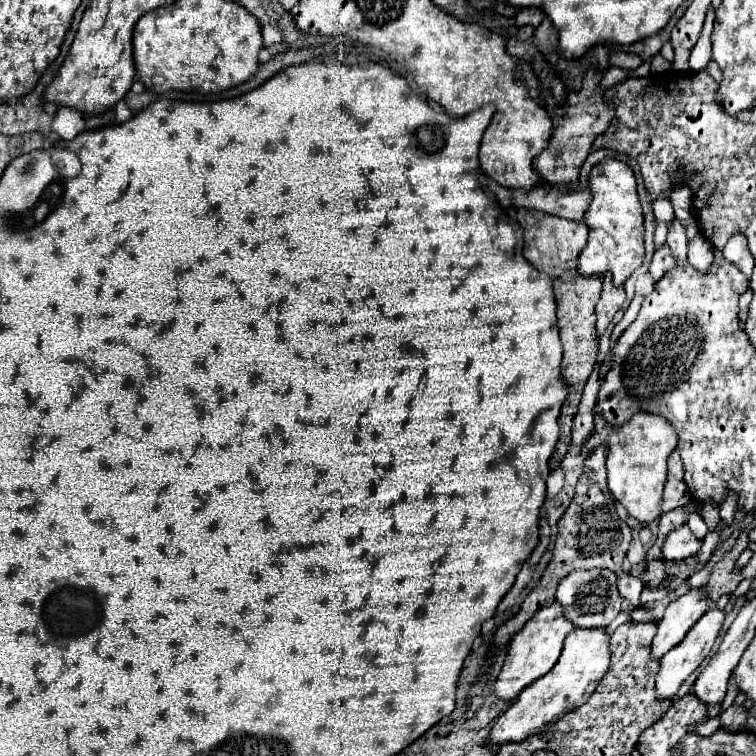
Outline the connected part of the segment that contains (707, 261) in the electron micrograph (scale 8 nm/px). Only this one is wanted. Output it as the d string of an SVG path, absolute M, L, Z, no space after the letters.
M697 234L695 240L689 242L689 264L697 270L697 272L707 272L707 268L711 268L713 262L713 250L707 244L707 240Z

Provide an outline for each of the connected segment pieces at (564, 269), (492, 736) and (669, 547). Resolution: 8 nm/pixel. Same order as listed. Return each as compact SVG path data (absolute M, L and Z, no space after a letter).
M531 212L535 218L535 224L523 224L525 226L525 248L523 256L539 270L545 272L553 278L553 292L557 300L557 320L559 320L559 332L561 332L561 342L563 342L563 366L561 374L563 380L567 382L567 400L561 408L559 416L559 426L561 426L561 438L557 444L557 450L553 458L549 460L549 468L555 470L563 456L567 454L571 446L571 416L577 414L577 406L581 400L581 390L585 386L585 380L589 378L593 364L597 360L597 336L595 336L595 304L601 296L601 278L591 276L583 278L577 274L577 258L581 250L587 244L587 226L585 222L569 222L551 214L541 214L541 212Z
M575 628L565 640L565 648L555 668L547 676L535 680L535 684L529 684L529 688L523 688L523 692L511 702L507 712L503 712L493 722L487 736L487 746L497 750L505 742L519 742L535 732L543 732L543 728L549 728L569 710L575 710L581 704L585 704L595 686L599 684L599 680L603 678L603 674L607 672L607 668L609 668L609 636L603 630Z
M681 526L667 534L665 544L663 544L663 558L665 560L685 560L687 556L693 556L695 552L699 552L701 544L703 542L695 538L695 534L687 526Z

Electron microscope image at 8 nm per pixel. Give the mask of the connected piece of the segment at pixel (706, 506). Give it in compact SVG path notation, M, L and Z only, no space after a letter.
M707 498L707 500L701 504L699 514L701 514L701 516L705 518L705 522L709 524L709 530L715 528L715 524L719 522L719 508L717 508L717 504L715 504L711 498Z

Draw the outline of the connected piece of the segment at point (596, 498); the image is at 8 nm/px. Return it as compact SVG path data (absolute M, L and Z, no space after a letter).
M597 446L587 456L585 468L583 468L585 472L577 480L575 496L559 520L559 534L555 538L553 556L543 572L539 584L523 600L519 612L515 616L511 616L503 626L497 628L497 632L493 636L493 652L501 652L507 646L507 642L511 640L511 636L517 634L535 616L535 612L543 604L547 604L549 600L555 598L555 590L557 590L559 580L565 578L573 570L589 570L595 566L613 570L618 577L617 587L621 598L625 598L633 606L639 604L639 596L643 590L641 580L621 570L621 562L623 562L623 558L629 550L629 542L631 542L631 528L623 520L619 520L619 516L617 516L613 494L609 492L607 482L605 482L605 456L607 456L607 446Z

